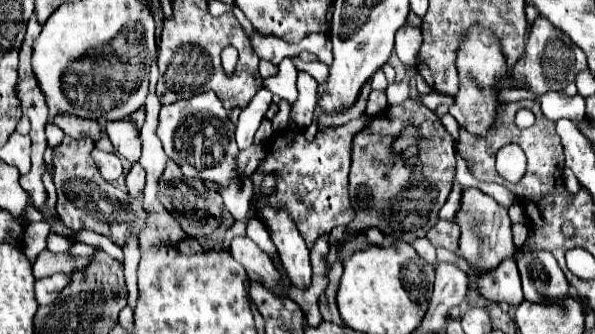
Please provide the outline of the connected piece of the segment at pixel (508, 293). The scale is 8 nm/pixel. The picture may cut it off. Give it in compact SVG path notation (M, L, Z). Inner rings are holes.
M505 259L497 269L477 279L477 289L491 301L519 305L523 301L523 291L517 263L513 259Z

